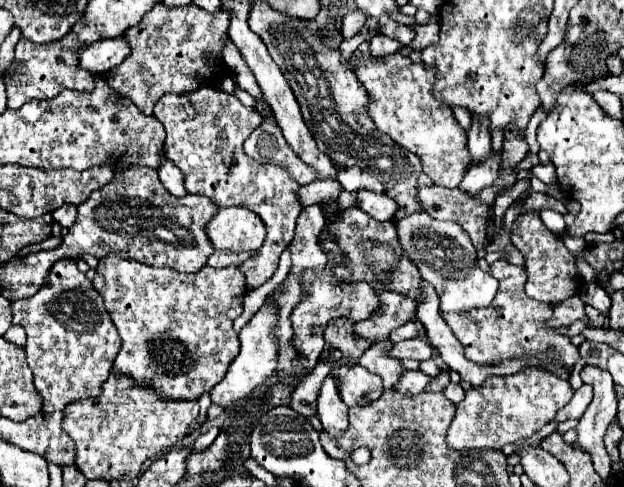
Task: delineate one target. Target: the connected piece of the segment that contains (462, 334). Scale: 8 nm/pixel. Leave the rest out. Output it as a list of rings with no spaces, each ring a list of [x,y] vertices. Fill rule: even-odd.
[[[497,260],[491,264],[489,274],[499,280],[497,296],[493,304],[489,304],[489,308],[475,308],[473,312],[463,312],[461,316],[457,314],[445,316],[445,322],[449,324],[451,332],[457,336],[457,340],[465,348],[465,358],[473,360],[475,364],[487,364],[487,362],[497,364],[505,358],[517,358],[517,356],[535,358],[555,348],[555,354],[551,356],[551,360],[541,364],[539,368],[553,370],[555,360],[559,360],[565,366],[573,366],[581,358],[579,348],[573,346],[567,336],[561,336],[553,328],[545,326],[545,320],[551,318],[553,310],[549,308],[549,304],[529,300],[529,296],[525,296],[525,288],[523,288],[527,280],[525,268],[513,266],[505,260]]]

